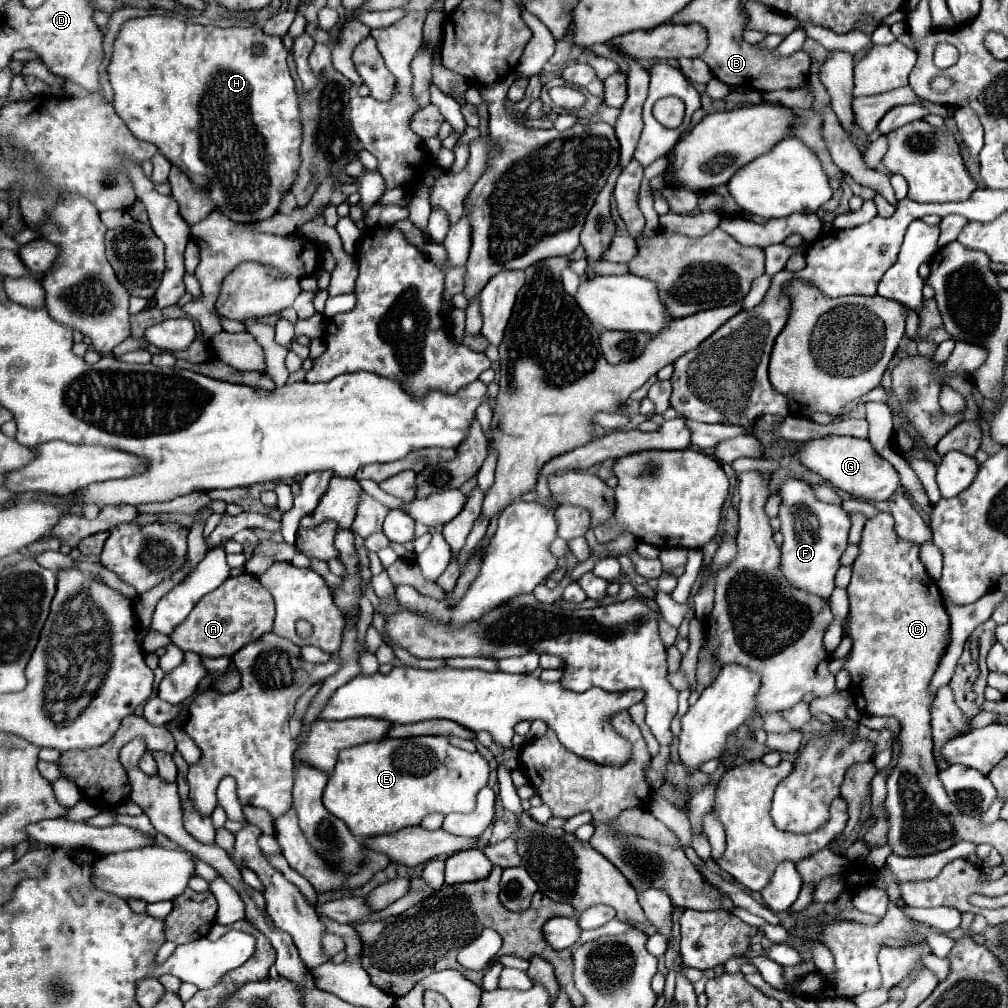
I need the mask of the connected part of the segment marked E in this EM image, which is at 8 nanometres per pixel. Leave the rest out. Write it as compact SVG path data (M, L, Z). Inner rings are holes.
M441 736L383 738L347 748L329 776L322 801L325 808L343 820L357 838L397 832L407 826L419 826L427 814L467 814L475 810L475 794L487 786L489 764L479 752L459 750ZM367 800L433 800L433 804L373 804Z

